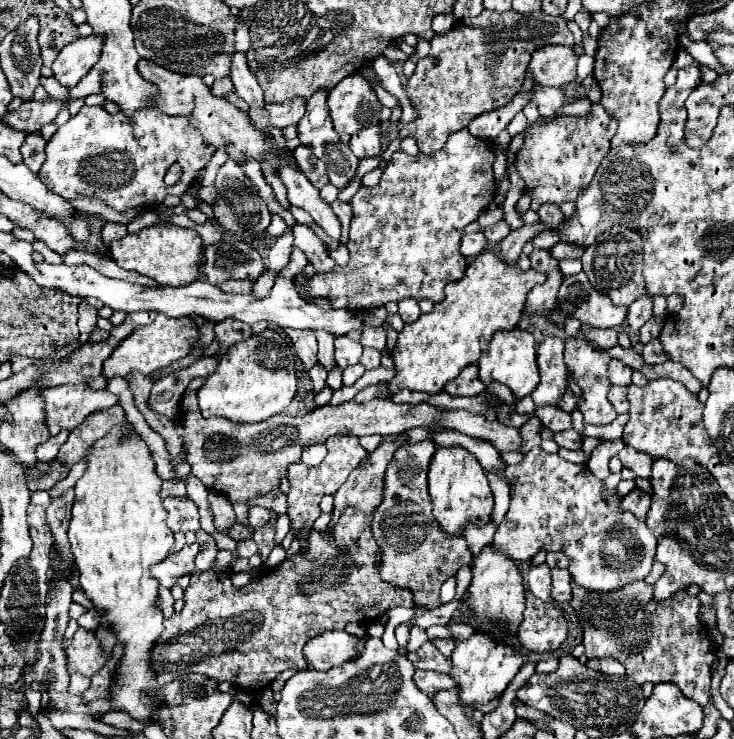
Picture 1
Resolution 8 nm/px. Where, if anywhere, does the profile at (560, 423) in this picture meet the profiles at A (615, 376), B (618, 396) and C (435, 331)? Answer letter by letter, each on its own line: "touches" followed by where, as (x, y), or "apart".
A: apart
B: apart
C: apart

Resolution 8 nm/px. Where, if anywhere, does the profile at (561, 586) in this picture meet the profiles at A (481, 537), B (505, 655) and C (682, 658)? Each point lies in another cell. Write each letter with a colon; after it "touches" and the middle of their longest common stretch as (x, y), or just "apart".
A: apart
B: apart
C: touches (572, 593)

